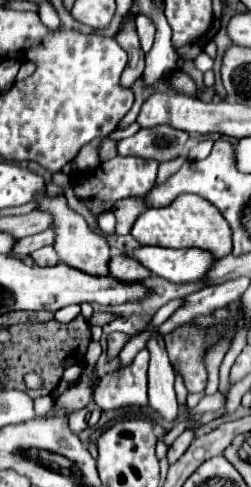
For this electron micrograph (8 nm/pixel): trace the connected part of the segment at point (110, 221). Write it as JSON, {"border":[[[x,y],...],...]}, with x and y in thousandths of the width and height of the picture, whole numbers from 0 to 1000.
{"border":[[[446,433],[406,437],[406,446],[390,446],[390,462],[398,462],[398,470],[406,470],[414,478],[446,483],[446,478],[462,474],[462,446],[454,446],[454,437],[446,437]]]}

